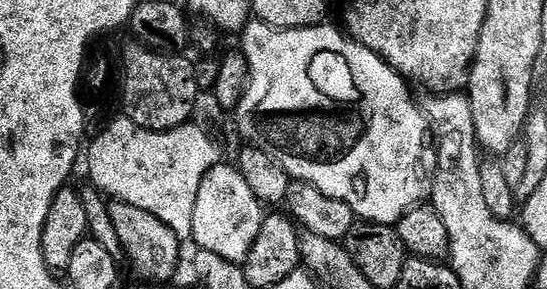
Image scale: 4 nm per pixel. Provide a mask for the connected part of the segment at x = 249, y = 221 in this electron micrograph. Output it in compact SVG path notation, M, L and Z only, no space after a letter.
M219 163L211 169L203 179L203 183L199 185L199 195L195 201L195 219L193 220L192 240L197 241L197 249L219 255L228 261L236 261L244 263L247 255L251 251L251 247L255 243L261 225L265 222L267 213L263 208L263 202L255 195L255 191L251 189L244 173L236 164L225 165Z

